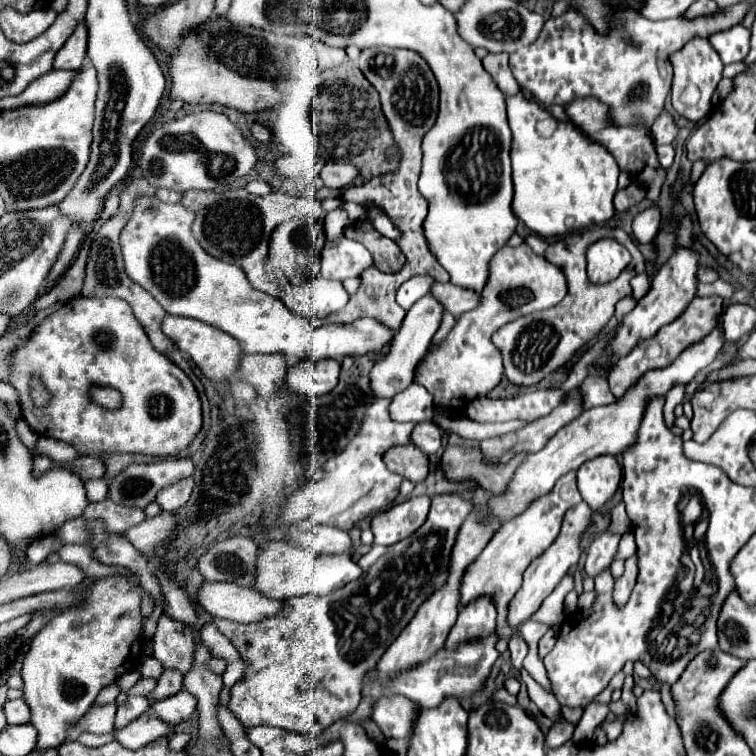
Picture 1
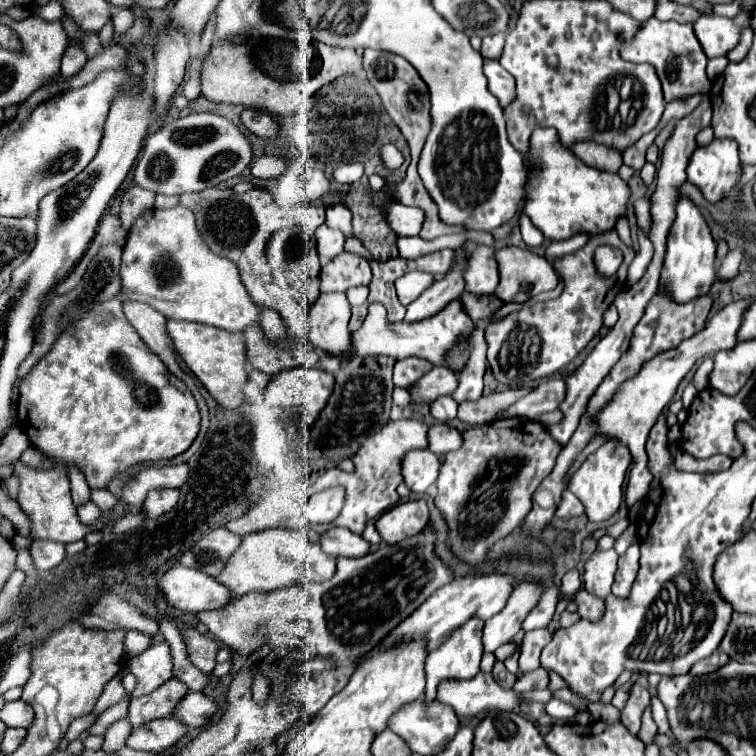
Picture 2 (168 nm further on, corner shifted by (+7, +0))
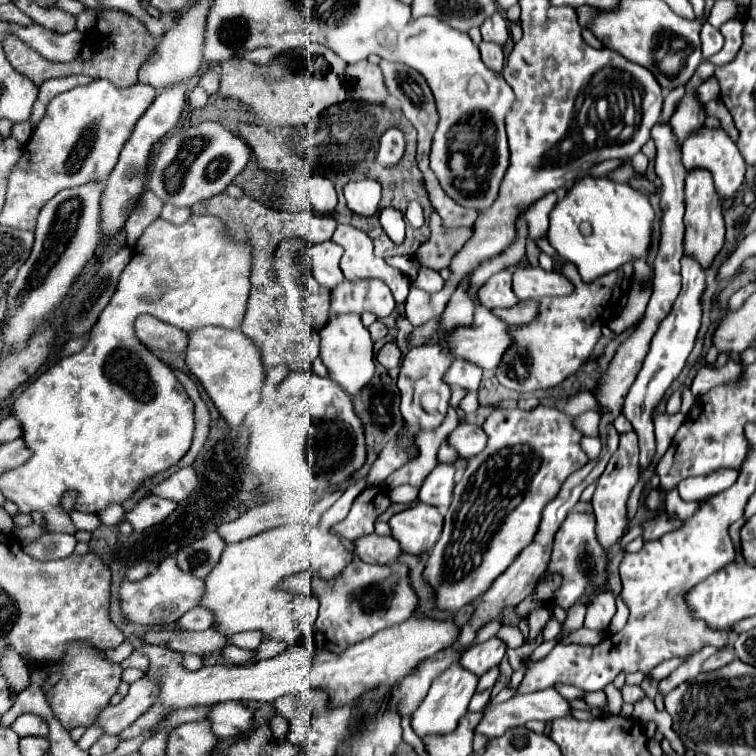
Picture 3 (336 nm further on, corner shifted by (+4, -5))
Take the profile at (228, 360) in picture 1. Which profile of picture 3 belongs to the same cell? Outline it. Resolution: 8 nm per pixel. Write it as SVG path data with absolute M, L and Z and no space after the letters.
M203 327L189 333L189 347L185 363L189 371L199 379L199 383L209 393L221 417L231 429L239 427L245 415L259 405L261 387L265 381L261 353L253 341L239 329L225 327Z

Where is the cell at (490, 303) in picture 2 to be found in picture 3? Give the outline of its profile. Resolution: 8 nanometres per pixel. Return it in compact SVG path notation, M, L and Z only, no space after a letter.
M531 299L531 301L521 301L517 307L511 307L511 309L495 309L493 313L511 325L527 325L535 321L537 307L539 303Z

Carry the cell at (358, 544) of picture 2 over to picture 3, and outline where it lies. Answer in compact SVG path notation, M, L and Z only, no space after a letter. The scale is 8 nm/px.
M365 535L355 541L355 557L365 563L395 563L401 555L401 545L393 537L381 537L381 535Z

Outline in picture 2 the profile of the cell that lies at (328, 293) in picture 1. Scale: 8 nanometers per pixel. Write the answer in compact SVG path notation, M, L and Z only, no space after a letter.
M320 294L310 306L308 338L316 350L344 354L350 346L350 304L346 294Z

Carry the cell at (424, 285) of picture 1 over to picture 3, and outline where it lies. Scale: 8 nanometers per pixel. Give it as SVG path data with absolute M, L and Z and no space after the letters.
M419 267L419 275L417 275L417 279L413 281L413 285L417 285L419 289L423 289L423 291L427 291L427 293L437 293L437 291L441 291L443 289L443 277L437 273L437 271L433 271L433 269L429 269L429 267Z

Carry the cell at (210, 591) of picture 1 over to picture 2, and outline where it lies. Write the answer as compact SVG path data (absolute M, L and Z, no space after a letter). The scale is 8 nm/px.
M174 564L162 576L158 588L164 592L168 602L182 612L220 610L234 602L232 592L216 578L208 578L208 574L182 564Z

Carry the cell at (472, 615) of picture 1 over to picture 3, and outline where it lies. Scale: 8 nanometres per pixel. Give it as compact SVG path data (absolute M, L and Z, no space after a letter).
M459 663L451 665L449 669L445 669L431 685L427 697L423 699L423 703L417 707L417 711L411 715L411 727L417 733L417 737L427 737L427 735L449 735L457 729L459 719L467 713L467 705L475 693L477 687L477 677L469 671L465 671Z

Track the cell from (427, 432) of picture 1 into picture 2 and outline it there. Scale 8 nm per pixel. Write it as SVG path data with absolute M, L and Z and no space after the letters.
M434 424L428 428L428 448L434 454L446 454L462 444L460 432L448 424Z

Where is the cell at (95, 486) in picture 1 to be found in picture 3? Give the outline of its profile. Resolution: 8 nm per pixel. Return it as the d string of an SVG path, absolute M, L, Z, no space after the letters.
M109 505L99 513L99 519L103 525L117 525L123 521L123 517L125 517L125 511L121 505Z

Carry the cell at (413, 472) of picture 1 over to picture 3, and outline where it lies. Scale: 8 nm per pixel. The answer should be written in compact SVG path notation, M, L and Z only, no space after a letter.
M437 465L423 487L419 489L419 501L435 507L447 507L451 503L451 495L455 489L455 467L453 465Z

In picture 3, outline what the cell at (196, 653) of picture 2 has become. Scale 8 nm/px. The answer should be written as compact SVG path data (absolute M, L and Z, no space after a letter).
M229 645L223 649L223 657L225 657L225 663L229 663L229 665L245 665L245 663L255 663L257 653Z

